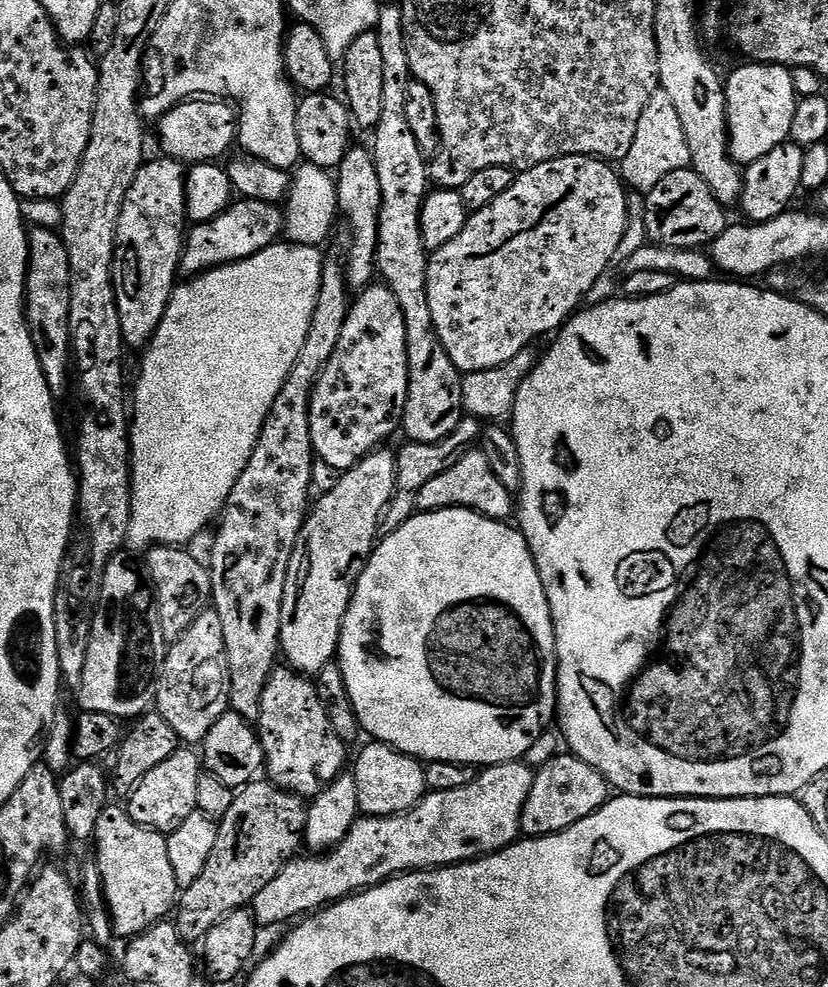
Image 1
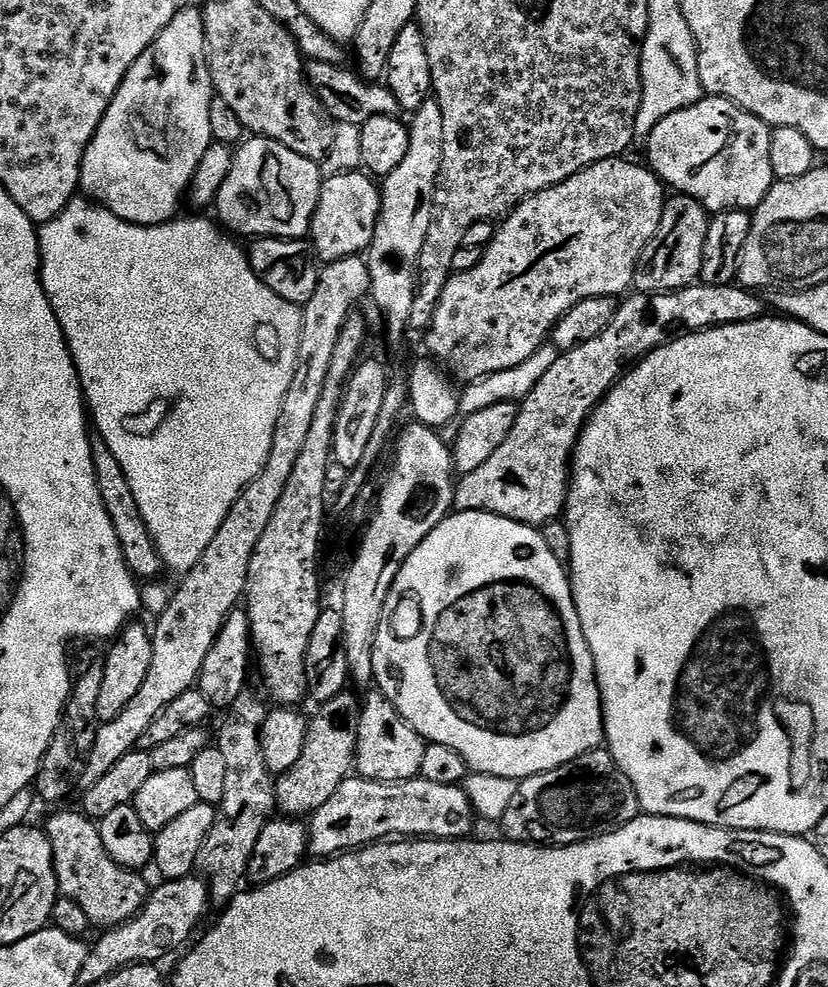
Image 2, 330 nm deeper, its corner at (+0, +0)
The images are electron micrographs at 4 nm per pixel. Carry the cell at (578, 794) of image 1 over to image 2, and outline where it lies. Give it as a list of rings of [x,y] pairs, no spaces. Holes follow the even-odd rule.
[[[601,746],[593,752],[587,752],[574,758],[574,762],[566,762],[554,770],[519,781],[514,798],[502,821],[503,835],[507,839],[515,840],[517,844],[539,844],[541,846],[577,844],[583,840],[592,840],[595,836],[606,834],[613,826],[629,824],[631,820],[641,815],[641,812],[636,787],[620,773],[620,768],[614,762],[612,753],[607,747]]]

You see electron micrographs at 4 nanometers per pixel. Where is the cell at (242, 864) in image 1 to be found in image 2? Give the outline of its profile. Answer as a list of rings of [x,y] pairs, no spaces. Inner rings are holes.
[[[345,690],[338,693],[334,698],[327,700],[325,704],[319,705],[316,713],[310,716],[308,720],[308,729],[306,730],[306,742],[302,746],[302,754],[290,770],[279,773],[275,777],[276,785],[276,808],[279,815],[284,818],[308,818],[312,813],[318,810],[318,806],[323,806],[327,799],[342,786],[344,780],[349,779],[350,773],[354,768],[356,758],[356,731],[360,721],[361,701],[356,700],[357,693],[352,690]]]

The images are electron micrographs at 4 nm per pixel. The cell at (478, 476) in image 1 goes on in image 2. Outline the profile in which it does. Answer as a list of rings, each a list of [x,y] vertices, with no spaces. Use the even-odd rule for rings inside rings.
[[[697,282],[689,288],[679,288],[677,292],[636,292],[621,299],[610,326],[606,326],[598,338],[590,338],[590,342],[582,342],[582,346],[574,346],[574,350],[569,352],[561,352],[558,362],[550,366],[550,371],[540,379],[538,386],[530,390],[525,400],[519,401],[514,430],[510,430],[506,442],[502,442],[502,446],[498,446],[494,455],[483,466],[478,466],[478,470],[459,477],[452,499],[453,509],[458,512],[493,512],[519,524],[533,526],[559,521],[568,502],[570,465],[572,454],[576,451],[576,441],[592,411],[602,403],[604,395],[613,388],[625,369],[685,332],[702,332],[705,328],[721,328],[724,324],[760,319],[765,315],[766,304],[756,296],[759,295],[755,291],[735,283],[710,286]]]

